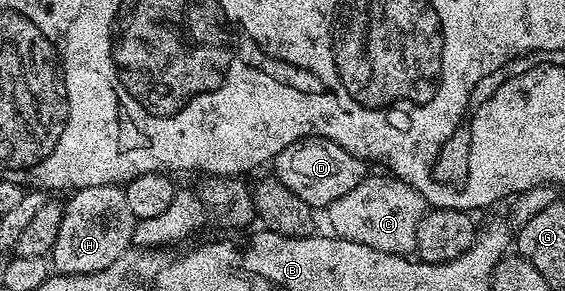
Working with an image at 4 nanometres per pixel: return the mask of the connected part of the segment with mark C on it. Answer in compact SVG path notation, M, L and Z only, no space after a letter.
M367 175L349 194L341 194L337 202L327 205L325 215L331 223L330 231L341 240L361 242L394 256L410 257L417 246L417 226L425 211L423 195L398 176L382 175Z

